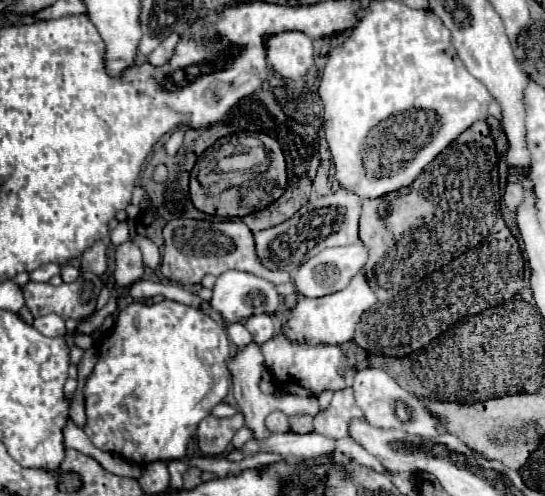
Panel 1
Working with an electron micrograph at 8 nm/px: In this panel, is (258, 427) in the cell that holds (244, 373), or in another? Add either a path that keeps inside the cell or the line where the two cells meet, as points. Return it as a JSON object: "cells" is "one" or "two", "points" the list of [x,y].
{"cells":"one","points":[[258,420]]}

